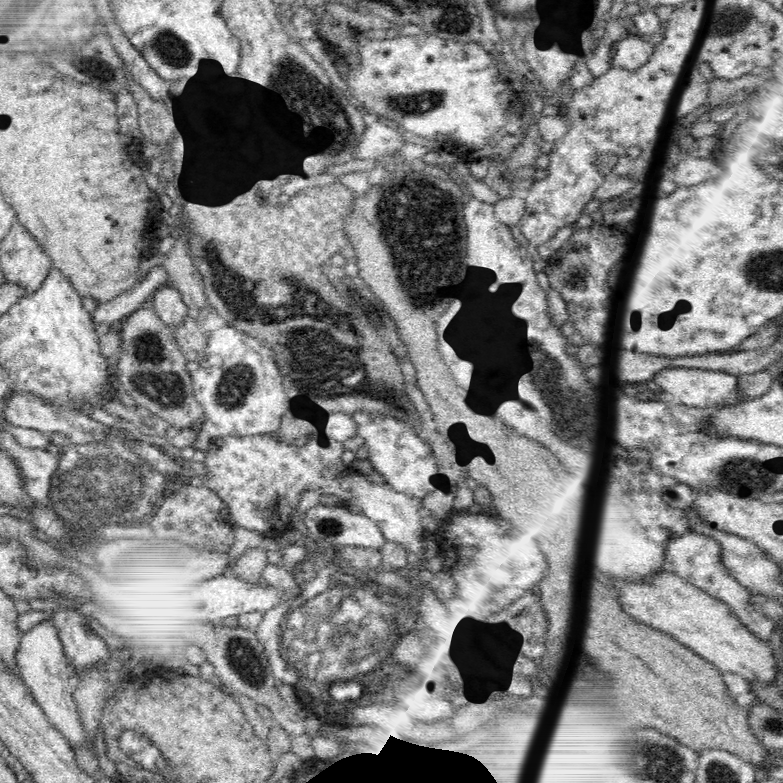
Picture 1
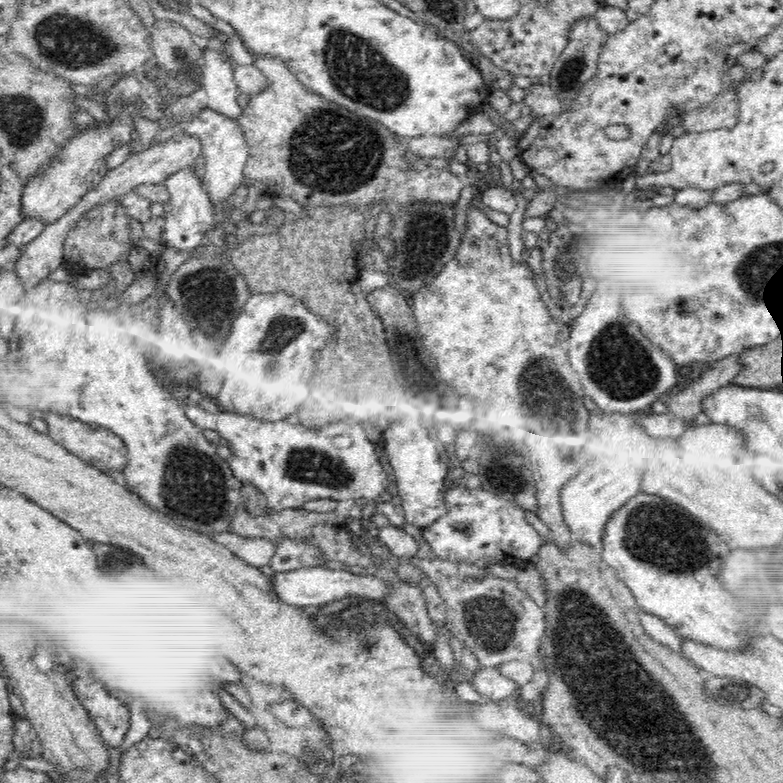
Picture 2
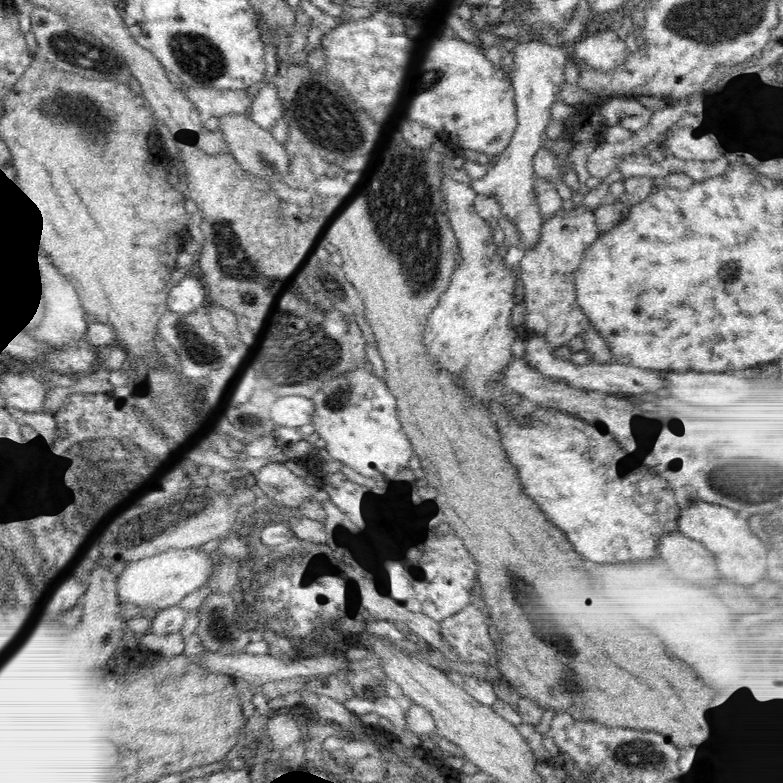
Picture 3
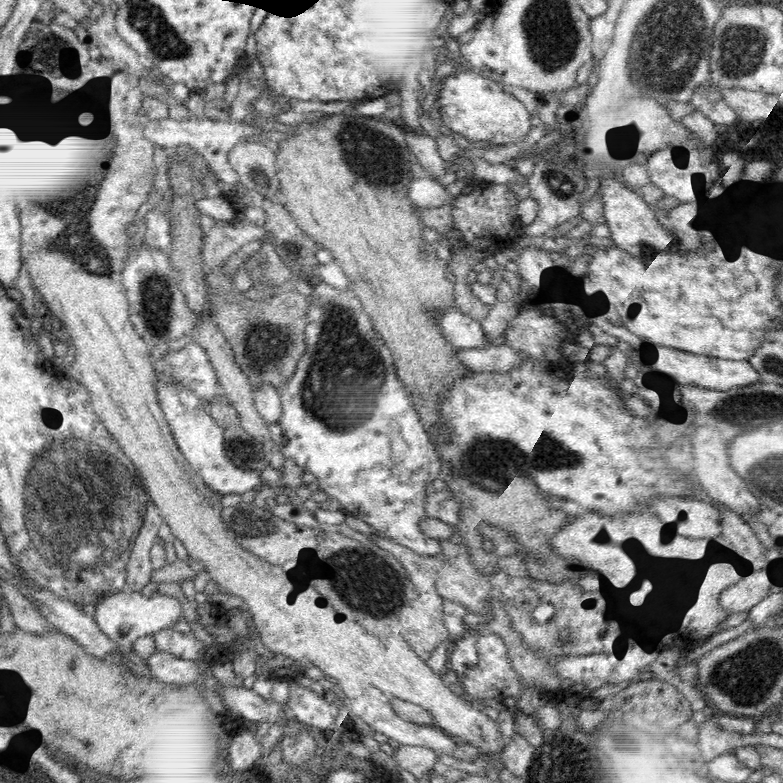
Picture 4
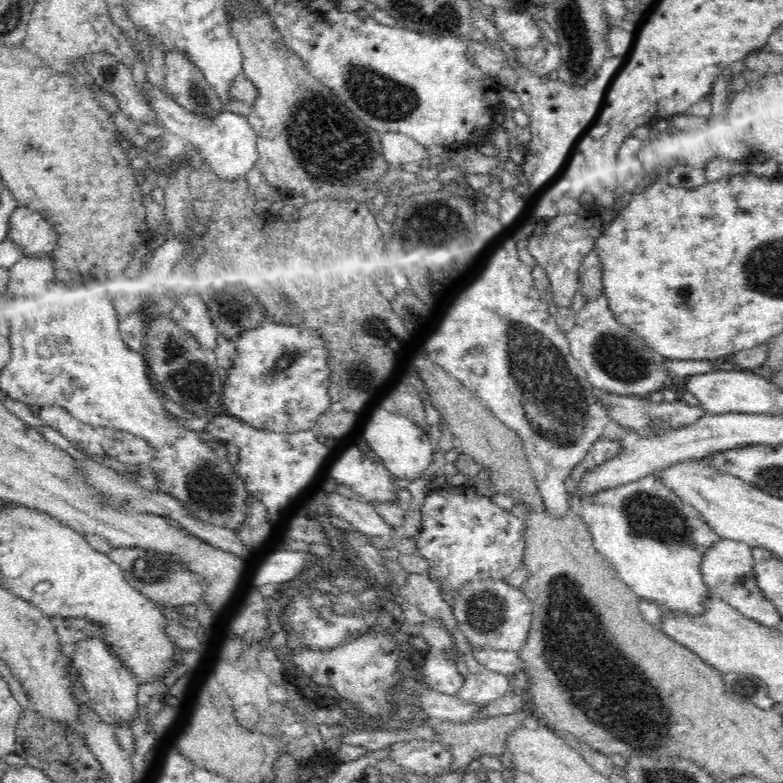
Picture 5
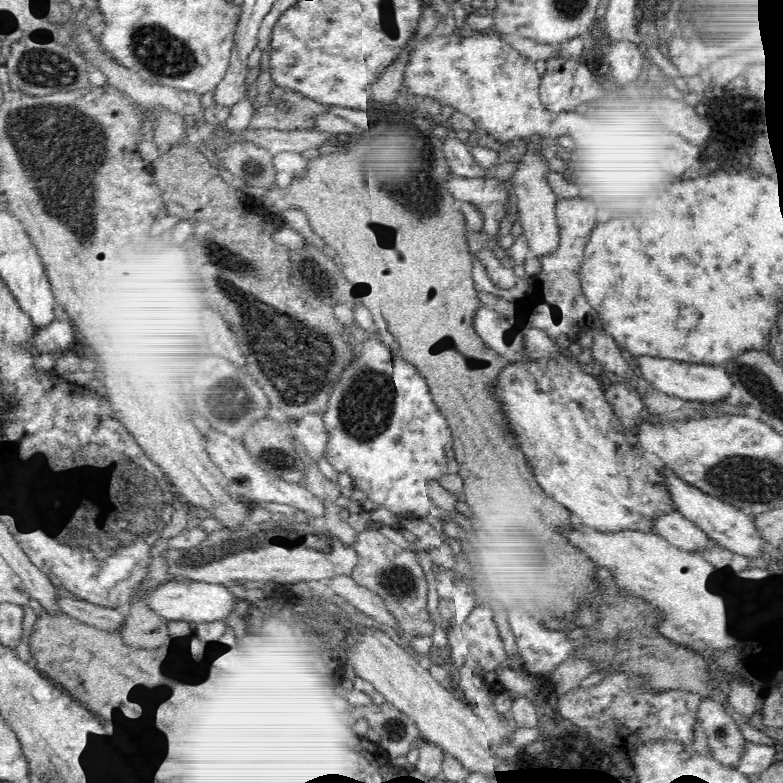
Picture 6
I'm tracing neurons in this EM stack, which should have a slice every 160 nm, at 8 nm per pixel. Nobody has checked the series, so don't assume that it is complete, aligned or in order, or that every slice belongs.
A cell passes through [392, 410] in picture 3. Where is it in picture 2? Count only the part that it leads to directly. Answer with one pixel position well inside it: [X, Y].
[420, 464]

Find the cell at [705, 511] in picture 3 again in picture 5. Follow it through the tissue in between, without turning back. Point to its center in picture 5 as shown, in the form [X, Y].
[774, 576]

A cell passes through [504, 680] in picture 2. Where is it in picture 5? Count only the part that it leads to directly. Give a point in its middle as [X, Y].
[483, 687]

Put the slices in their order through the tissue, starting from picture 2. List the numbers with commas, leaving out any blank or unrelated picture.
2, 5, 1, 3, 6, 4

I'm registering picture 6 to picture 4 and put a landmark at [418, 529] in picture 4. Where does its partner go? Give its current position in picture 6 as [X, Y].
[434, 493]

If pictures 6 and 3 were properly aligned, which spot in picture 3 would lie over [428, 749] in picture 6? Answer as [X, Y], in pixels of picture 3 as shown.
[409, 712]

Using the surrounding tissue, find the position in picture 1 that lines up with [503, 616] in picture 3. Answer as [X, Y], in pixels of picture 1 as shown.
[556, 613]

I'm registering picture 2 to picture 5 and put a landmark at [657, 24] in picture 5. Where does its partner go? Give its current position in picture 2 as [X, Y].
[676, 31]

